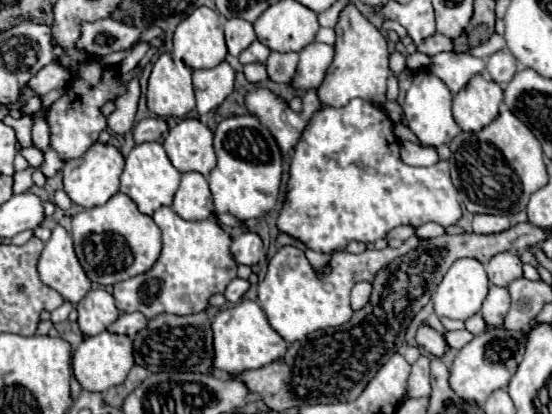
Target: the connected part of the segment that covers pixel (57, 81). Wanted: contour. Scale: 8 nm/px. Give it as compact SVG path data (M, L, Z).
M58 61L48 63L46 67L42 67L30 81L26 87L30 87L32 91L36 91L38 95L44 95L56 87L64 87L70 81L70 71L64 69Z

